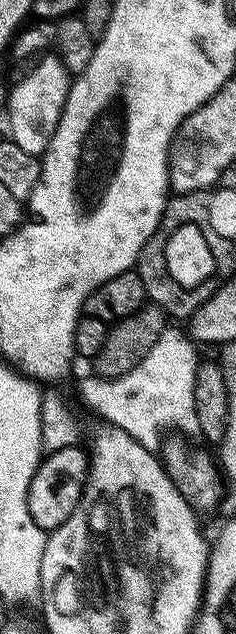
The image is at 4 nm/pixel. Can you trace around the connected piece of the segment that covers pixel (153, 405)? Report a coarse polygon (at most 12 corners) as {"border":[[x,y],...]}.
{"border":[[166,326],[138,367],[90,375],[104,422],[158,450],[167,429],[200,432],[201,357]]}

